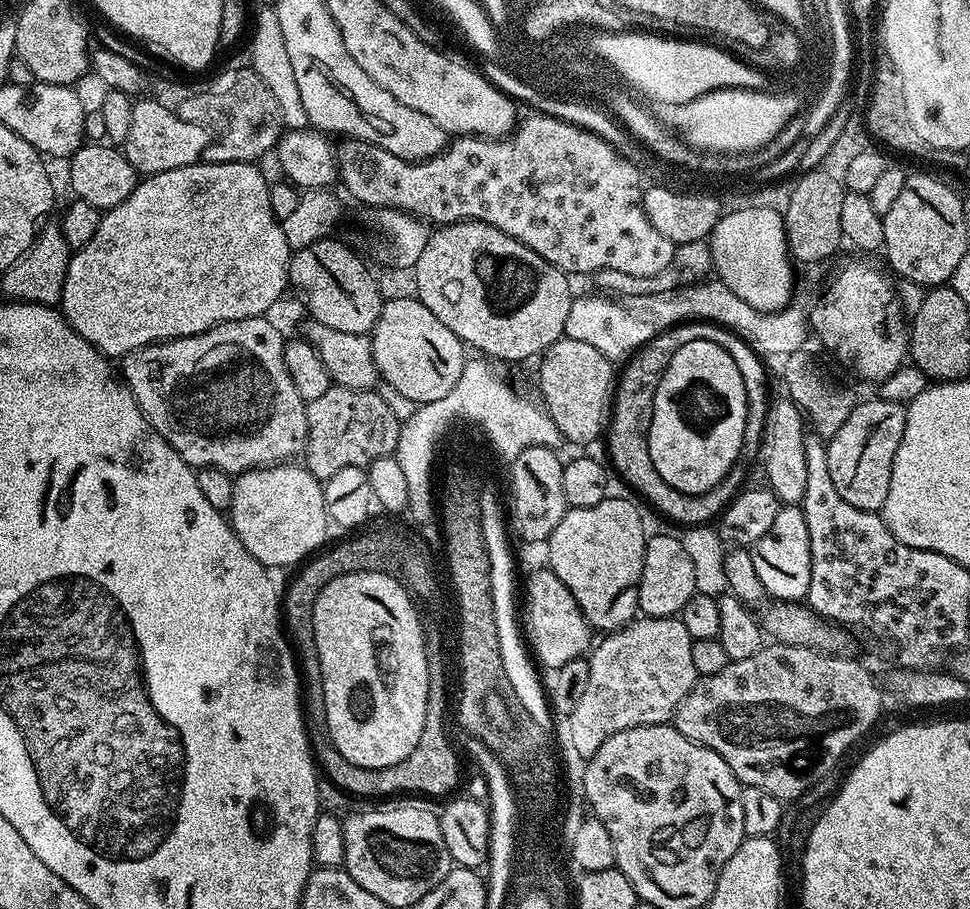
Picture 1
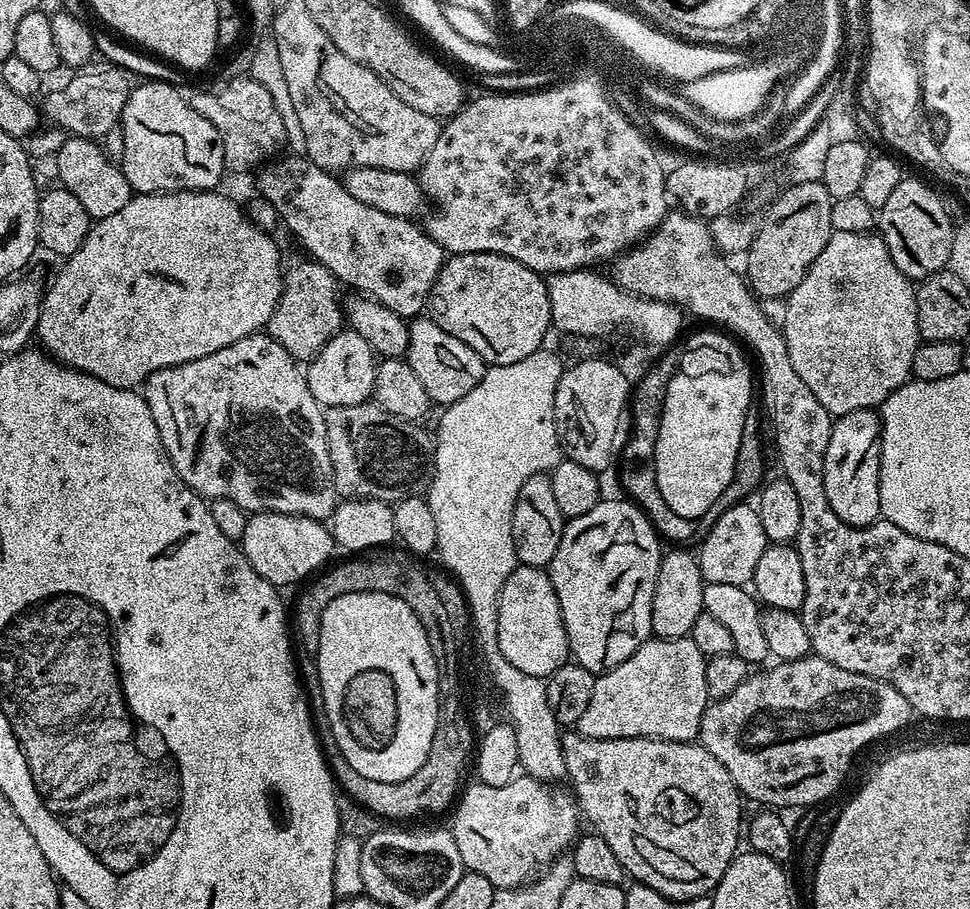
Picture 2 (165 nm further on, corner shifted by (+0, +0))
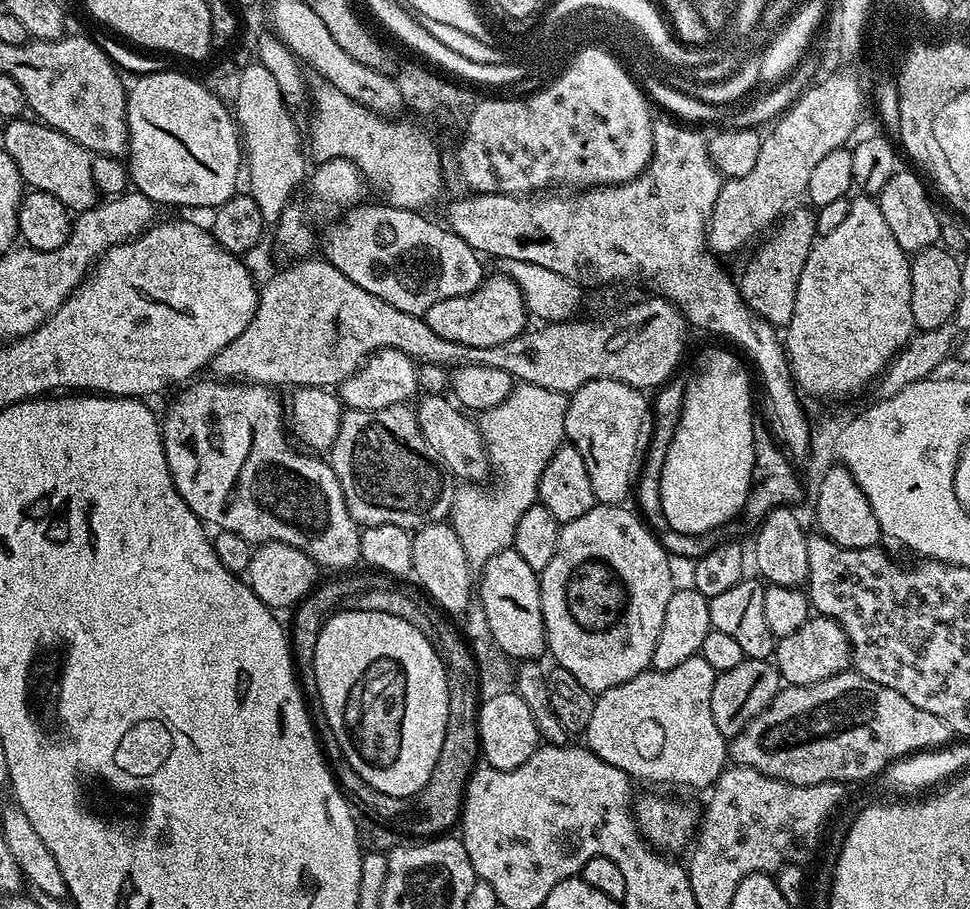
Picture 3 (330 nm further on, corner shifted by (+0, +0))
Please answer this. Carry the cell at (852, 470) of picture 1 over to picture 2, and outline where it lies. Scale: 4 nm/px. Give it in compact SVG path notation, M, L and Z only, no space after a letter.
M871 408L854 410L850 414L835 417L832 422L830 446L826 446L824 459L824 485L826 486L826 502L830 502L830 510L855 528L864 528L881 519L880 510L880 413Z

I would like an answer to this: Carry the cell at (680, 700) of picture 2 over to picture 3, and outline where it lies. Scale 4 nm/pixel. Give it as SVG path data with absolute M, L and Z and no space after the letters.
M697 654L674 666L674 670L639 672L634 678L599 693L586 733L587 748L602 758L602 762L622 770L636 782L645 780L648 784L681 784L684 788L711 789L730 760L726 738L718 726L714 726L714 714L710 714L710 690L714 690L717 675L710 662Z

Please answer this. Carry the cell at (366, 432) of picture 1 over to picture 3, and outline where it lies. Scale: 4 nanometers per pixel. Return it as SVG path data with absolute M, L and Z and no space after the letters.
M395 404L386 410L353 408L345 411L340 421L340 433L330 449L330 463L342 486L346 510L350 510L350 518L354 518L357 526L369 528L389 524L415 530L423 524L439 524L449 519L456 488L448 485L446 469L434 450L430 450L430 442L426 442L416 413L408 404Z

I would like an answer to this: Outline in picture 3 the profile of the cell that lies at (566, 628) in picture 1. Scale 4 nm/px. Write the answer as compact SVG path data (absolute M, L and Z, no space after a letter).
M513 547L502 550L482 565L478 576L478 603L486 614L493 642L505 656L516 662L543 657L548 639L542 618L540 577Z

